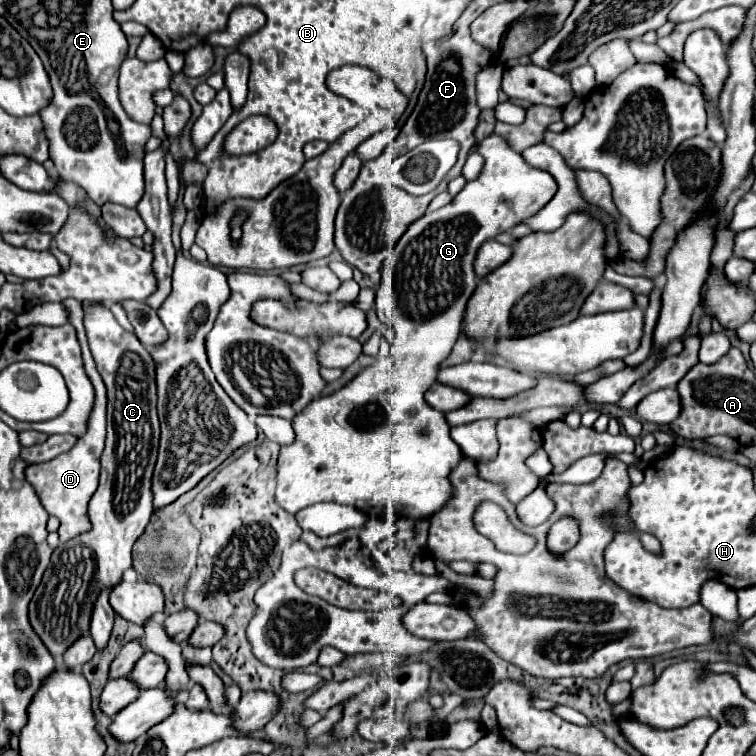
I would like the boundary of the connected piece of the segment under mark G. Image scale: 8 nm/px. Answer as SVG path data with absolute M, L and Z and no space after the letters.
M499 134L487 136L479 146L479 154L485 158L479 178L467 182L447 206L417 218L395 244L393 256L385 264L385 272L391 272L395 294L395 310L389 316L389 324L395 328L397 338L391 343L390 356L359 372L339 392L313 400L295 416L293 428L297 438L293 444L281 446L277 461L275 498L287 512L297 514L317 502L337 502L355 506L367 516L383 516L387 508L395 508L397 516L423 520L439 512L443 500L451 494L447 472L459 464L463 454L449 436L445 414L431 408L423 394L437 380L439 364L449 356L461 334L465 304L477 286L473 262L479 246L537 214L557 192L553 176L529 166Z

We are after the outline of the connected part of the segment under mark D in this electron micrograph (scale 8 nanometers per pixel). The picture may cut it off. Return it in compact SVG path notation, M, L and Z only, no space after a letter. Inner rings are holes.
M67 298L67 300L63 300L63 306L69 312L69 324L73 324L75 330L77 330L77 338L79 338L81 348L83 348L85 370L87 370L87 376L91 378L91 382L95 386L95 408L91 412L91 424L89 424L87 434L83 438L79 438L77 444L69 452L59 454L57 458L43 462L43 464L31 464L27 468L27 480L35 488L41 504L45 506L45 510L51 516L57 516L59 522L61 522L59 542L67 542L67 540L79 536L79 532L87 532L87 528L91 526L89 520L87 520L87 504L89 504L89 500L91 500L91 496L97 488L97 480L99 480L99 458L101 458L103 444L105 444L105 406L107 406L107 388L105 388L105 384L103 384L103 380L101 380L101 376L95 368L93 356L91 356L89 346L87 346L81 302L75 300L75 298Z

